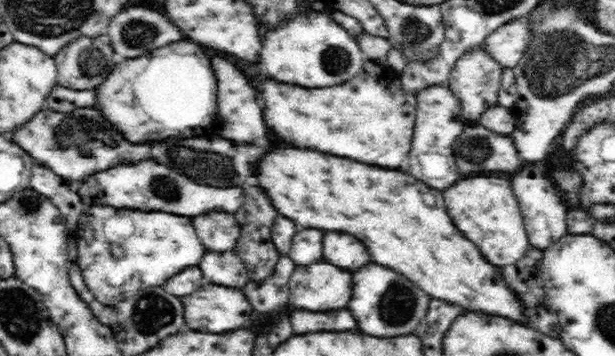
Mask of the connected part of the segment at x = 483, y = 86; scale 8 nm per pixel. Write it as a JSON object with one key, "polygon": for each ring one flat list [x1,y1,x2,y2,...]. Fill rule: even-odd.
{"polygon":[[484,43,473,45,468,51,461,53,456,60,453,70,450,72,448,84,457,91,463,103,465,117,478,123,479,116,487,108,498,104,498,92,503,84,503,72,506,66,493,57,493,53,487,49]]}

